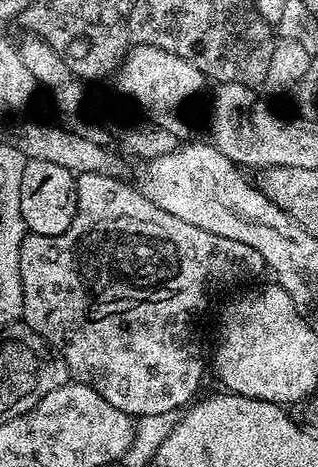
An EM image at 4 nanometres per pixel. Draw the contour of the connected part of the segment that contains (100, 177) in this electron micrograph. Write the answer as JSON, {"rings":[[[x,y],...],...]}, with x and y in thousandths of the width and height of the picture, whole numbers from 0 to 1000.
{"rings":[[[324,368],[252,370],[242,377],[242,456],[223,484],[211,484],[211,493],[198,493],[198,501],[182,505],[82,503],[60,535],[66,677],[75,694],[116,711],[192,764],[214,784],[226,812],[245,822],[267,822],[277,831],[299,833],[311,846],[336,852],[336,861],[349,861],[349,869],[362,869],[362,878],[387,878],[421,895],[450,889],[513,889],[528,882],[553,884],[579,876],[623,846],[619,829],[632,822],[645,779],[651,788],[651,762],[632,756],[632,719],[619,713],[619,683],[629,681],[632,666],[654,655],[657,640],[679,625],[695,625],[730,608],[758,608],[767,600],[796,600],[818,582],[830,585],[833,555],[827,544],[814,544],[814,535],[789,535],[789,527],[764,518],[739,518],[739,510],[701,510],[689,501],[664,501],[664,493],[601,484],[601,475],[575,475],[575,467],[550,467],[550,458],[525,458],[525,450],[506,450],[500,441],[487,441],[487,433],[465,428],[453,411],[421,396],[418,405],[412,396],[390,394],[362,379],[365,375]]]}

